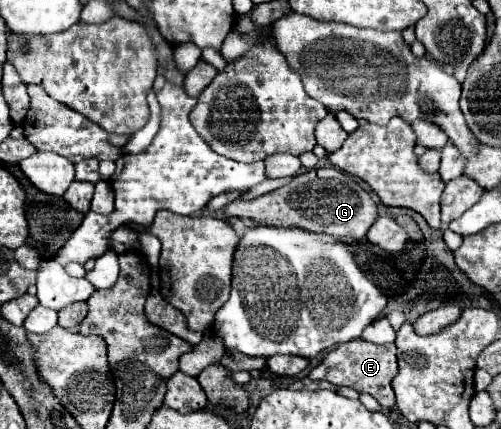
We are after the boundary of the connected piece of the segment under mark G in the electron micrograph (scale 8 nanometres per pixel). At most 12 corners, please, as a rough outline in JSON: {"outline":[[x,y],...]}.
{"outline":[[309,170],[223,210],[365,238],[379,208],[353,176]]}

